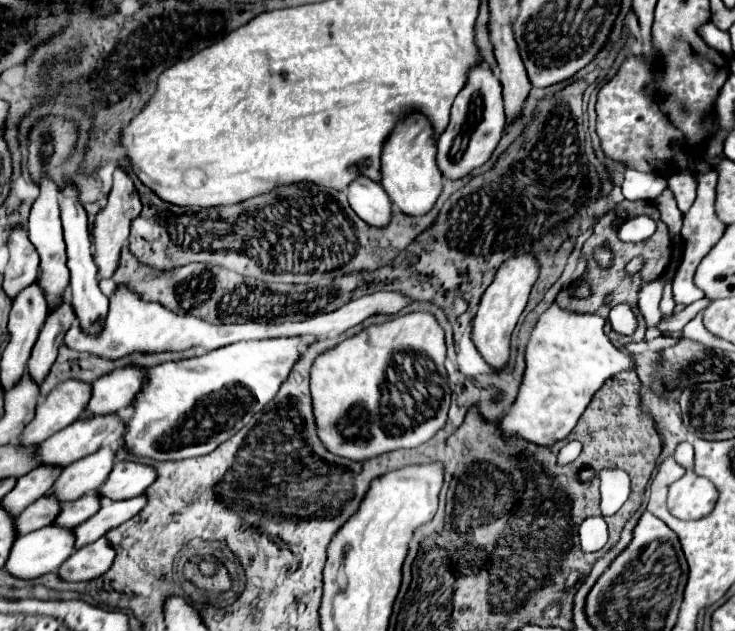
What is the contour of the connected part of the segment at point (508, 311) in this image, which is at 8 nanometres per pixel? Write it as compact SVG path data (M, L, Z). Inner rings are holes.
M522 254L522 256L510 258L508 262L502 264L494 282L486 288L486 292L478 304L478 310L472 320L472 340L474 340L474 346L480 352L480 356L494 370L504 370L510 360L510 336L518 322L518 316L526 308L530 288L536 282L536 278L538 278L538 264L532 254Z

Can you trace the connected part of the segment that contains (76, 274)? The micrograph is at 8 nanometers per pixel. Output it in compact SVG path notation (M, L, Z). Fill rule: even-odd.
M66 186L62 190L60 210L62 210L62 226L64 226L64 240L66 240L66 252L68 252L68 268L70 268L70 288L68 288L70 304L80 322L80 328L90 336L98 336L104 330L104 320L108 314L110 300L98 288L98 276L96 276L98 268L92 260L88 218L86 218L86 210L82 208L82 204L78 200L78 192L74 186Z

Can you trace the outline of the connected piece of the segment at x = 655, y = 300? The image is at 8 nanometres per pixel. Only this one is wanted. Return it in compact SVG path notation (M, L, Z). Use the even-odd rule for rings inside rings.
M656 278L650 282L644 282L638 292L638 310L642 312L646 324L648 324L648 334L654 332L656 322L660 322L660 300L662 300L662 290L664 290L666 278Z

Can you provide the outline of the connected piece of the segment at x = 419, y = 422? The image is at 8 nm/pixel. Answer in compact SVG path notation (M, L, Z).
M412 312L384 324L370 326L336 348L320 354L310 372L310 390L316 430L322 446L340 458L364 462L392 450L416 448L428 442L448 420L450 388L444 360L444 332L428 312Z

